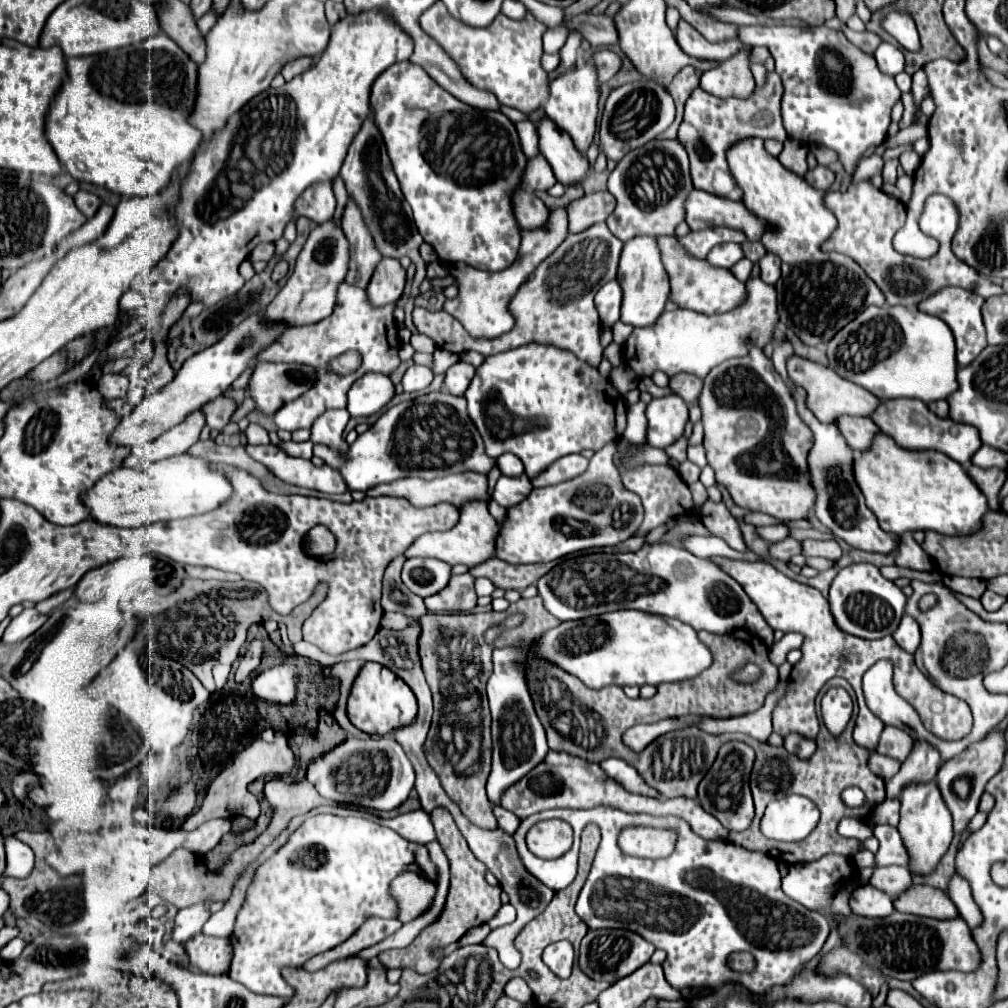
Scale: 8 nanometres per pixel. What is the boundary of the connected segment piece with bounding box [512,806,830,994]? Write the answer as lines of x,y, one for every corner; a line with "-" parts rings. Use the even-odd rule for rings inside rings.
596,806
590,810
544,810
534,816
528,816
520,822
518,830
512,834
516,840
518,856
524,868
538,878
544,886
555,892
566,888
575,879
582,828
590,822
596,822
602,830
602,842
596,852
592,870
584,884
584,890
578,896
576,914
588,924
588,928
624,928
640,934
644,940
654,944
658,950
666,952
666,960
662,962
666,980
674,988
684,986
710,986
718,988
726,980
734,980
744,984
754,994
766,994
774,984
788,984
794,976
794,970
810,962
824,946
830,924
824,914
816,910
808,910
802,904
790,900
780,890
780,872
778,862
762,852
748,850
732,844
730,840
704,840
692,832
690,824
678,816
650,816
650,814
630,814
618,808
-
560,818
568,822
573,830
573,844
563,856
554,860
540,860
526,848
526,832
530,830
530,822
-
642,824
642,826
658,826
658,828
678,828
678,844
676,852
662,860
646,860
632,858
620,852
618,848
618,832
622,826
-
732,952
750,952
754,956
752,972
736,972
728,966
728,956

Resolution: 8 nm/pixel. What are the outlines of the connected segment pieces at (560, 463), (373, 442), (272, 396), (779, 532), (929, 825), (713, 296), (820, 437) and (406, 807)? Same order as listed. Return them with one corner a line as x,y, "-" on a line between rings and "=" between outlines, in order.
568,454
564,458
558,458
556,462
552,462
546,470
542,470
536,478
532,478
532,486
540,488
540,486
552,486
558,484
562,480
570,480
578,474
582,474
586,470
588,462
584,456
580,454
=
438,390
418,396
410,402
400,402
386,410
370,430
360,434
348,450
348,460
342,460
334,450
316,444
314,456
322,458
328,466
340,470
350,490
374,488
378,484
394,482
400,478
416,476
422,480
434,480
456,472
474,470
488,474
496,460
484,452
480,432
466,410
466,398
=
258,362
246,392
264,414
274,414
286,402
296,400
316,384
316,370
306,364
=
770,524
770,526
760,526
760,528
756,528
756,534
758,534
762,540
778,542
788,536
788,528
782,526
782,524
=
936,782
928,784
910,784
900,794
900,822
898,832
904,842
904,848
908,852
908,870
916,876
928,876
936,870
940,858
946,854
950,842
952,842
952,816
946,808
942,794
938,792
=
658,236
658,248
662,264
670,276
670,300
680,308
694,310
700,314
722,314
736,308
746,298
746,286
734,278
730,270
714,268
710,262
694,258
682,248
676,236
=
784,338
782,342
778,342
774,346
774,356
772,356
772,362
774,362
774,368
776,372
784,378
784,382
788,384
788,388
792,390
794,394
794,400
798,404
798,414
802,416
802,420
806,420
806,424
812,428
814,436
816,436
816,442
814,442
814,448
810,450
810,456
808,456
808,464
810,464
810,474
812,474
812,482
814,482
814,490
818,492
816,496
816,514
820,518
820,522
824,526
828,526
834,536
846,540
852,548
860,548
860,550
866,550
866,552
878,552
878,554
892,554
894,550
898,550
898,544
900,544
900,536
894,536
894,534
888,534
884,532
880,526
878,526
878,520
876,516
866,508
864,500
862,500
862,492
854,480
854,474
852,474
852,460
854,460
854,452
852,448
842,440
842,434
838,432
838,428
834,428
834,424
822,424
816,420
814,414
810,414
810,410
806,408
804,404
804,390
802,388
796,388
790,378
788,378
788,372
786,372
786,360
788,356
792,356
792,346
790,342
=
408,798
404,804
400,804
398,808
394,808
392,812
386,812
386,818
392,818
396,814
404,814
404,812
412,812
412,810
418,810
420,808
420,802
418,798

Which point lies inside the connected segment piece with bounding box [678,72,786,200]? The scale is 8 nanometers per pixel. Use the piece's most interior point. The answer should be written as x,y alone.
710,123

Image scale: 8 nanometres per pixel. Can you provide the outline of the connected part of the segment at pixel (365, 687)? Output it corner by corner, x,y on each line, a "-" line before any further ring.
366,662
360,668
358,676
352,682
350,696
346,702
346,714
350,722
362,732
380,734
380,736
392,732
394,728
400,728
402,724
410,724
416,716
416,710
418,706
408,684
402,678
394,676
394,672
390,672
386,666
376,662

